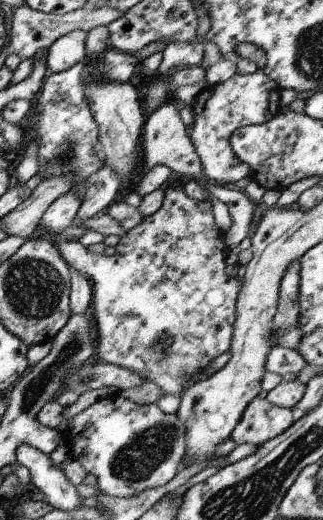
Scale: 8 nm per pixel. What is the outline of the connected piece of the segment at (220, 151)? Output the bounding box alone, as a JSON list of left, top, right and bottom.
[189,70,280,186]

